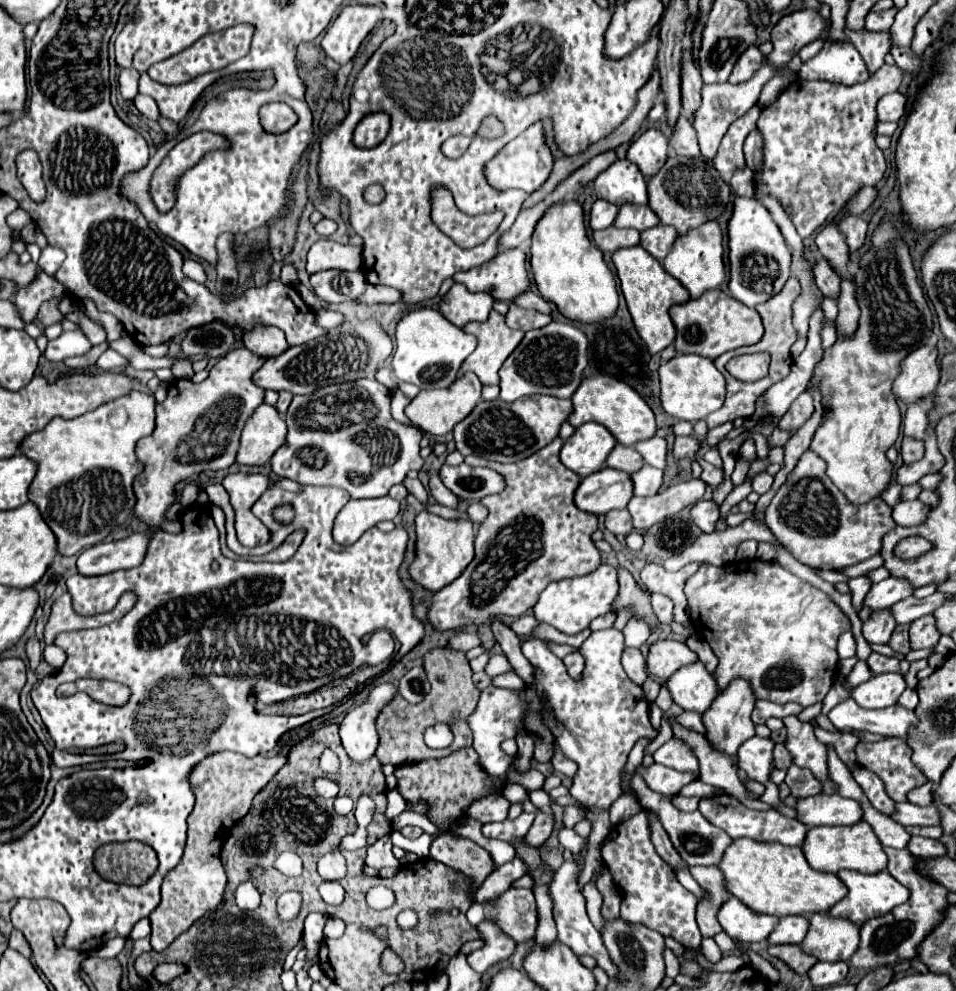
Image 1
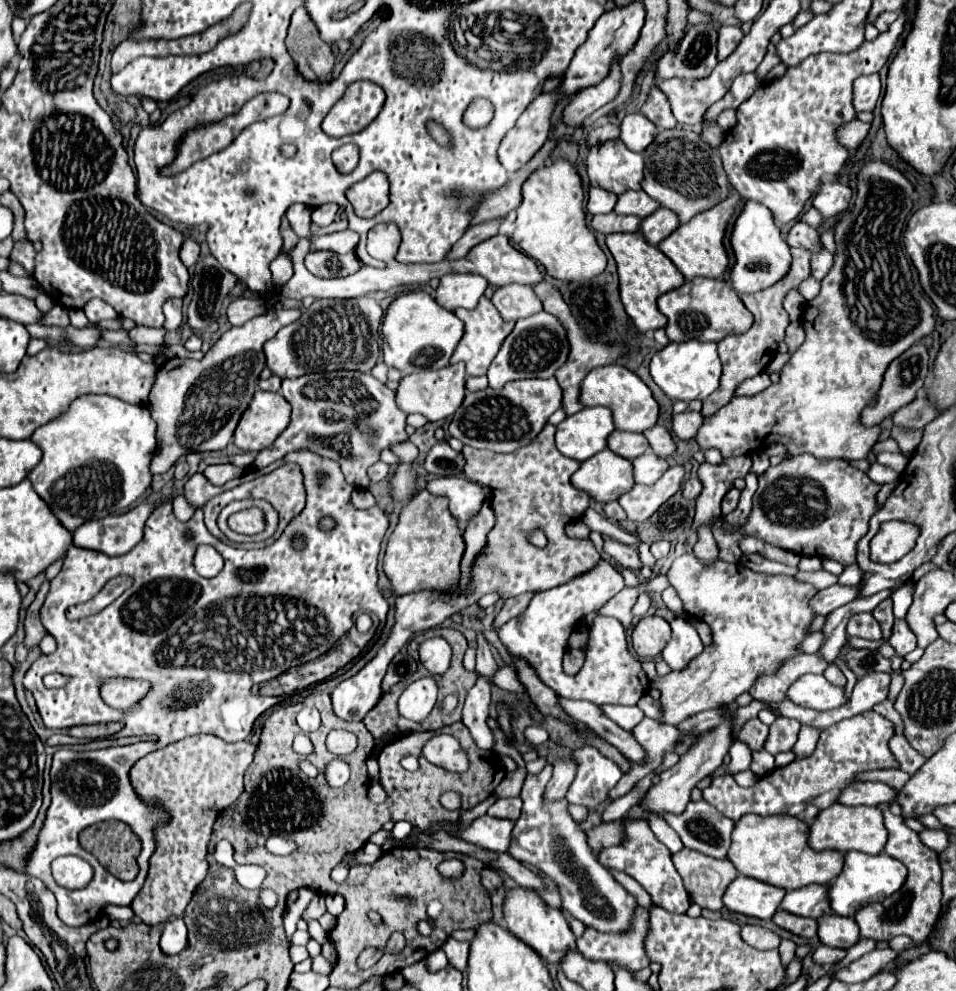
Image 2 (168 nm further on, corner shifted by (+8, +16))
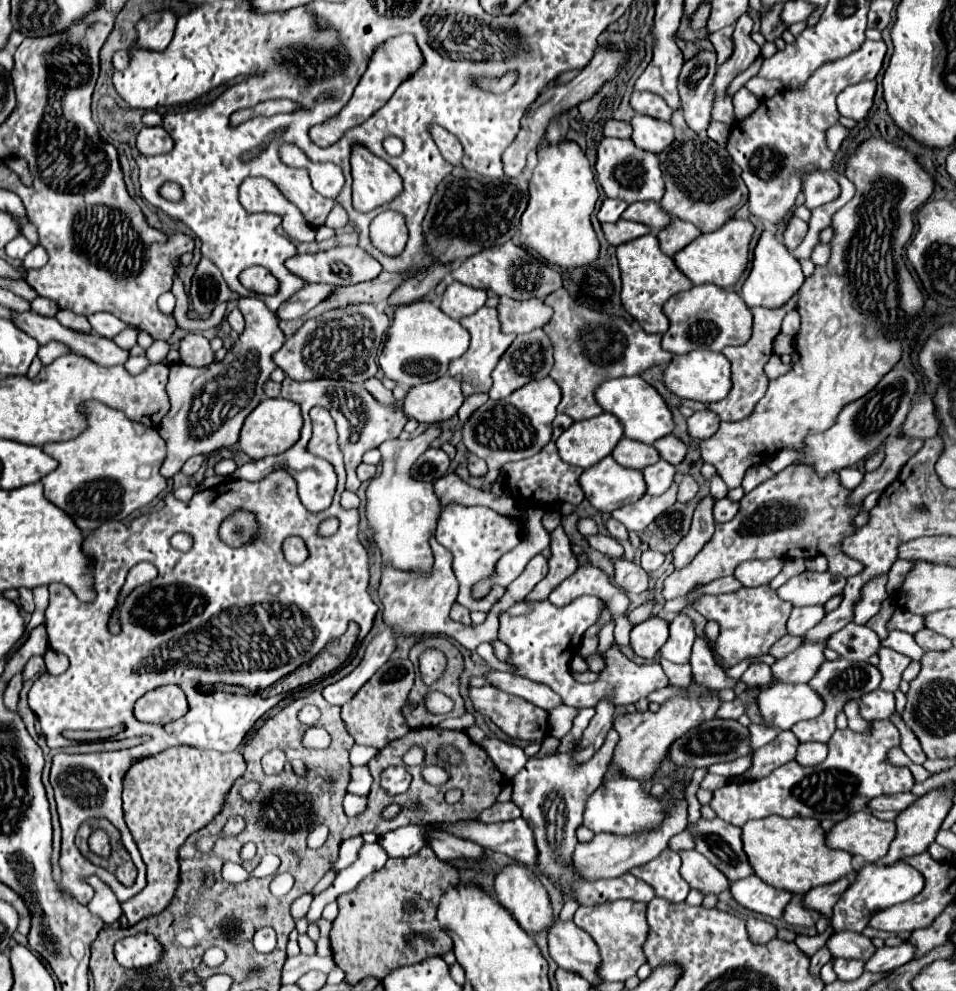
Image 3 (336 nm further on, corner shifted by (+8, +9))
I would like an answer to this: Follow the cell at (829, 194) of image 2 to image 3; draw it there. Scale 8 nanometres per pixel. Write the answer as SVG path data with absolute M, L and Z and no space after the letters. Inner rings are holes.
M813 171L803 179L803 195L805 207L815 209L825 203L831 203L839 197L839 185L827 171Z

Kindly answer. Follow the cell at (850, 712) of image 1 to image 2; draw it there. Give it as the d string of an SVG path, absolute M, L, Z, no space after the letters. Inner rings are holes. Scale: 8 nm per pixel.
M821 674L799 676L799 680L795 680L787 690L787 700L791 700L797 706L813 708L821 712L833 710L847 702L845 690L839 686L833 686Z

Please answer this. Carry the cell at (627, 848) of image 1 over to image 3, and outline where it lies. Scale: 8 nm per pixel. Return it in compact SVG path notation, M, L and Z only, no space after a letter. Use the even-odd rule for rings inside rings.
M665 849L653 861L633 867L629 873L653 887L655 897L663 897L671 903L683 903L689 887L679 875L681 857L671 849Z

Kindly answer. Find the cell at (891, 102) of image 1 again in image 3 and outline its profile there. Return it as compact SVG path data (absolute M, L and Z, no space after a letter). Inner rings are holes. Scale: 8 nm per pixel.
M863 81L857 85L847 87L839 97L839 113L843 117L851 117L855 121L861 121L867 117L871 105L873 105L873 95L875 95L875 81Z

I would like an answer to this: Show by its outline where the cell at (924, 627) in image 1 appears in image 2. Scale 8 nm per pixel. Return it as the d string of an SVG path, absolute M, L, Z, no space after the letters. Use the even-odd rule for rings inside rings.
M895 620L893 632L891 632L891 636L889 636L887 642L895 648L895 656L901 656L901 658L903 658L907 652L915 650L915 646L917 646L917 638L915 638L915 634L909 630L909 626L907 626L905 620Z

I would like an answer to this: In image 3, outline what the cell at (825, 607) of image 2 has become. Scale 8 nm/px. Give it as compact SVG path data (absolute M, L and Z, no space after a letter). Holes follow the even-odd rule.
M807 605L807 607L795 607L791 611L791 617L787 621L787 631L791 635L805 635L809 629L813 629L821 619L825 617L823 605Z

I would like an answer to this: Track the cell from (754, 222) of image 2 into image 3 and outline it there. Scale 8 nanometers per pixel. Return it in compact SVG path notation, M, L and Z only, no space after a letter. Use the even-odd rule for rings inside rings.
M765 229L753 251L751 273L741 287L741 297L747 303L747 307L757 307L757 305L781 307L781 303L787 303L787 299L791 299L791 295L795 291L799 291L803 281L805 281L805 277L801 273L799 261L787 251L787 247L775 237L773 231Z

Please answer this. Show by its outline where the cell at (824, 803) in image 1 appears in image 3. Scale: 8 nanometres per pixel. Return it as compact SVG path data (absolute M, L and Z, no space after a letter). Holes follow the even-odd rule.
M899 793L899 795L881 795L871 799L871 803L867 803L867 809L871 811L903 811L905 807L909 807L917 797L911 793Z

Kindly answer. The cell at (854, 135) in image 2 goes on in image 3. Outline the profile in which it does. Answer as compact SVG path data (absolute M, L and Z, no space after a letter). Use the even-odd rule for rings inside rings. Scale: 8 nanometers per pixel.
M833 125L831 129L827 129L827 135L825 135L827 147L829 147L831 151L837 151L847 135L849 135L849 129L847 129L847 127L843 127L843 125Z

